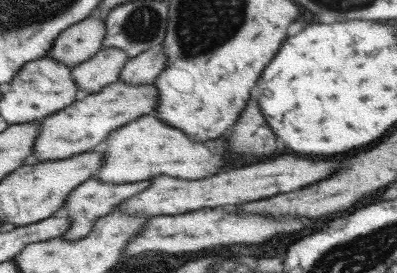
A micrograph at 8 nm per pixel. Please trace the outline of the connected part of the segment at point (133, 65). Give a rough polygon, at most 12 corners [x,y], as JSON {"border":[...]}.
{"border":[[164,45],[130,58],[120,72],[128,85],[150,85],[166,67]]}

